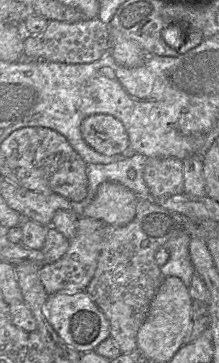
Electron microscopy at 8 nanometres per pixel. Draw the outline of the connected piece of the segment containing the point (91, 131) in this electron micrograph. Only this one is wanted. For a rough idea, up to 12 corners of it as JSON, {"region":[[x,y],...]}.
{"region":[[91,114],[80,125],[96,152],[115,156],[129,147],[120,120]]}

